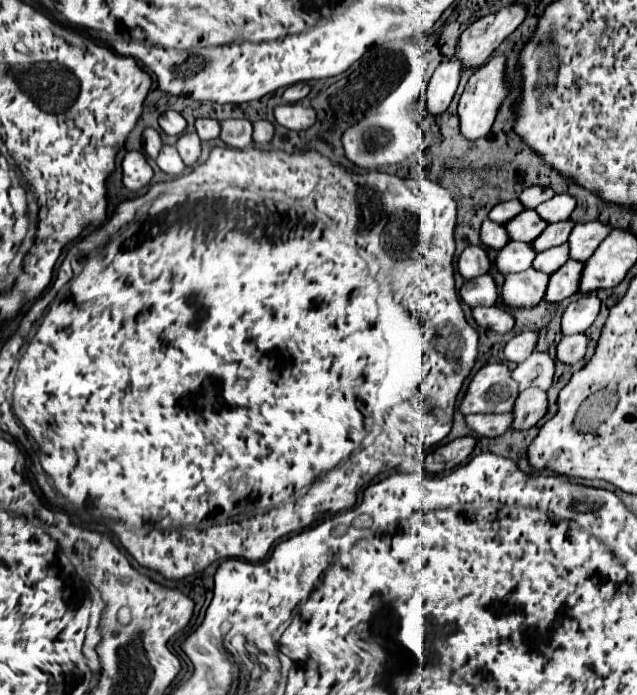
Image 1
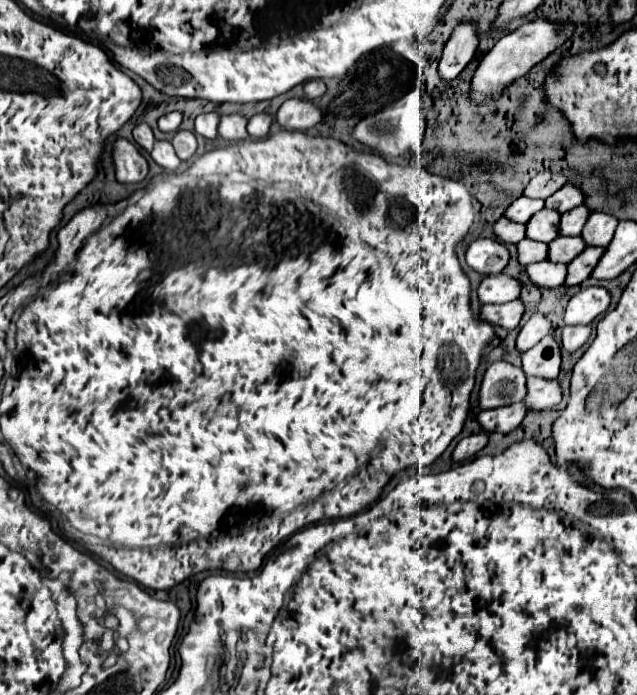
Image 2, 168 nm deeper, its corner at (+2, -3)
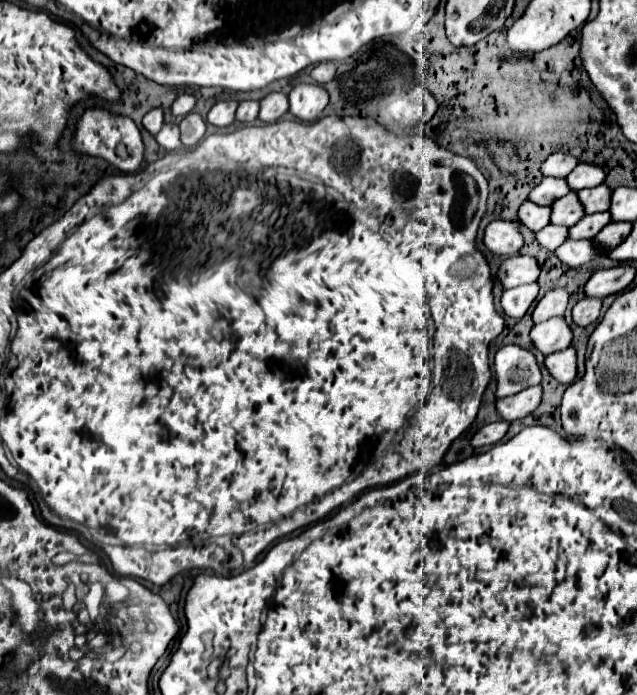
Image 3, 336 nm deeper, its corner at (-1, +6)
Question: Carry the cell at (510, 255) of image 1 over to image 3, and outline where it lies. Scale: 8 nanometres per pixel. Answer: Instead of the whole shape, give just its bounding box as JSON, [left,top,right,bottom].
[536,224,568,252]

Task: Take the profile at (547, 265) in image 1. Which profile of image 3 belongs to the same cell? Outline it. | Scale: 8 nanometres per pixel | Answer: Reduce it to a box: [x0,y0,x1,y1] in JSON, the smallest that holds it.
[570,212,610,240]

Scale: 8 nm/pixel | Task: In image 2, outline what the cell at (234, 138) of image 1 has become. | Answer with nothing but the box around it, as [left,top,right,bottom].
[219,115,249,141]

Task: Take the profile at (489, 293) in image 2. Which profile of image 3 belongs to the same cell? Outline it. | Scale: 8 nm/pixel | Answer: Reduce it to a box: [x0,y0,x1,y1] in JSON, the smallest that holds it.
[498,256,540,288]

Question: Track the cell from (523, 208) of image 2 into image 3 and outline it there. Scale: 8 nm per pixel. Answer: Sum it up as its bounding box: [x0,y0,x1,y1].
[528,176,572,204]

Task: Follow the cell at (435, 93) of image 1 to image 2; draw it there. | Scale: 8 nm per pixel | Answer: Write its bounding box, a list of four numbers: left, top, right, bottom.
[439,23,479,83]

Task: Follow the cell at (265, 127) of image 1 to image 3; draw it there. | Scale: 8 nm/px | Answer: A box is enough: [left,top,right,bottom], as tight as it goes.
[258,92,288,122]

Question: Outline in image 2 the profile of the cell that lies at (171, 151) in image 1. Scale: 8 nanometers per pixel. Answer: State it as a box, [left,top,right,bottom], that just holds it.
[151,141,181,171]

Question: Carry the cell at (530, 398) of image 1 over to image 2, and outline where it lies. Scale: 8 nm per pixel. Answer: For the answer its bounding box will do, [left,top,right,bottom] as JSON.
[523,377,561,411]

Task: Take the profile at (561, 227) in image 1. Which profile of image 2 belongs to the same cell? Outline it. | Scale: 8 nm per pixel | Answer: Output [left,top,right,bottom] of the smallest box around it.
[559,205,589,237]

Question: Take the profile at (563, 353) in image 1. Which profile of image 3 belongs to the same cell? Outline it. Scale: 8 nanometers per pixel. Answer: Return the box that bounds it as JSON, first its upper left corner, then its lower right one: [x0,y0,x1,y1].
[572,298,602,326]

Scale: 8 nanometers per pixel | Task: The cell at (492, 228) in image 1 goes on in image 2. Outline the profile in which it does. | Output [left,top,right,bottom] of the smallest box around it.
[493,217,525,243]

